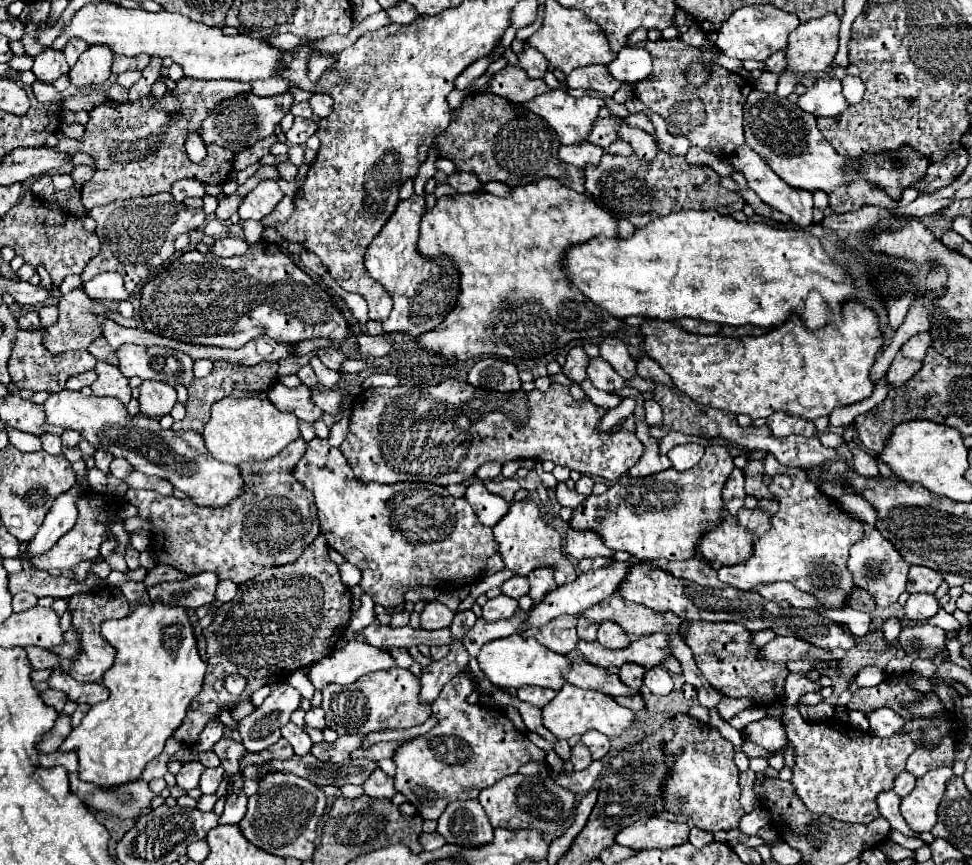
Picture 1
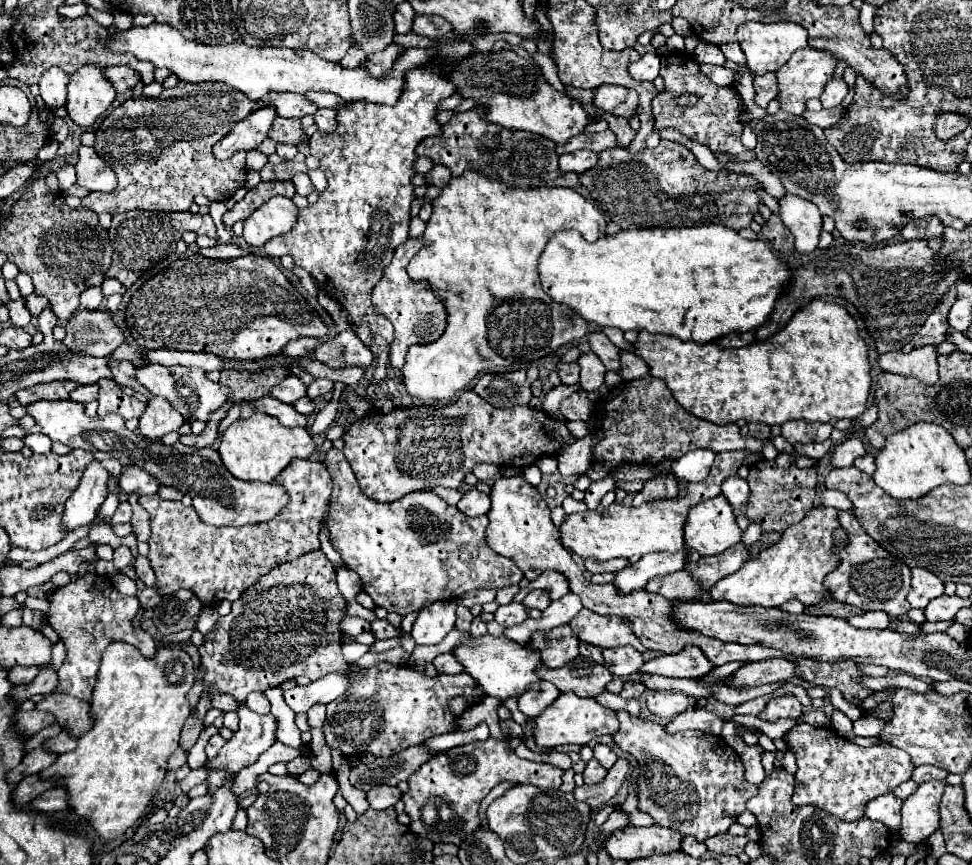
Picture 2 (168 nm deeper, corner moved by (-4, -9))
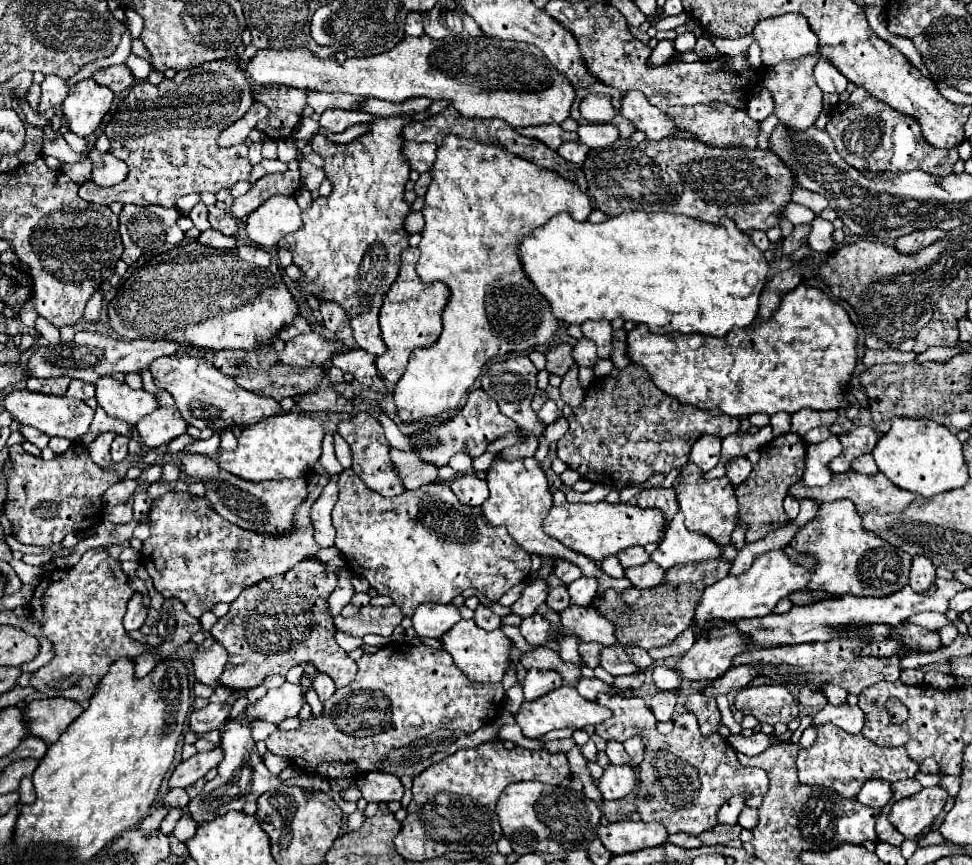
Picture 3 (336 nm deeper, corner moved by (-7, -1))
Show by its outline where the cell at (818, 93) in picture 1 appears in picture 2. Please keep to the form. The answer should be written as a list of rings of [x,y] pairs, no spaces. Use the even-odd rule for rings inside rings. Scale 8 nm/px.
[[[832,77],[826,87],[824,87],[824,93],[820,95],[820,101],[826,109],[832,109],[832,107],[838,107],[842,105],[842,99],[846,97],[848,93],[848,85],[842,81],[842,79],[836,79]]]

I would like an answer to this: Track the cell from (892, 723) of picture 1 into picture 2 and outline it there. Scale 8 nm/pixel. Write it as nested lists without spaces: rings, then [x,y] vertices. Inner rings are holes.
[[[862,715],[858,721],[854,721],[854,733],[860,737],[876,737],[884,729],[886,721],[872,717],[872,715]]]

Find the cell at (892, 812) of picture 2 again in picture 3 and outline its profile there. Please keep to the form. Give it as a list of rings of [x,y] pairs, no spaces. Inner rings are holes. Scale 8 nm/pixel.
[[[869,779],[865,781],[865,785],[859,789],[857,793],[857,801],[861,801],[867,807],[885,807],[891,799],[891,785],[887,781],[881,779]]]

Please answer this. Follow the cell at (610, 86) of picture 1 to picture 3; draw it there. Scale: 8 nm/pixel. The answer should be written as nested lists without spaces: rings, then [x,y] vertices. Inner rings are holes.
[[[627,91],[621,101],[621,115],[629,119],[635,129],[643,131],[649,141],[661,141],[665,137],[677,137],[677,127],[669,115],[663,115],[657,107],[653,107],[643,93]]]

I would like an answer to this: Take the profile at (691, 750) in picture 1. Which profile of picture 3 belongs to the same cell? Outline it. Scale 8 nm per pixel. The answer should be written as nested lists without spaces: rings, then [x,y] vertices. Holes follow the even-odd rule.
[[[599,693],[597,703],[611,709],[613,717],[595,727],[595,733],[605,741],[619,741],[633,735],[645,737],[645,759],[639,765],[639,795],[637,795],[637,811],[645,823],[661,823],[667,833],[687,833],[701,835],[703,831],[717,825],[719,807],[731,799],[733,795],[765,795],[769,789],[769,779],[763,769],[745,767],[737,761],[735,749],[721,739],[721,735],[713,735],[703,739],[697,729],[697,719],[693,713],[681,713],[675,719],[675,727],[669,735],[661,735],[655,729],[657,719],[647,709],[641,697],[619,697],[609,693]],[[645,793],[649,793],[649,801],[645,801]]]

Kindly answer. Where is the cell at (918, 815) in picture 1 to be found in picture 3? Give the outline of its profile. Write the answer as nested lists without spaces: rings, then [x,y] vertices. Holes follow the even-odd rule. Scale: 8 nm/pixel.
[[[937,785],[927,787],[927,789],[919,791],[917,795],[895,803],[891,807],[889,821],[905,839],[915,839],[943,811],[947,797],[949,795],[945,789],[941,789]]]

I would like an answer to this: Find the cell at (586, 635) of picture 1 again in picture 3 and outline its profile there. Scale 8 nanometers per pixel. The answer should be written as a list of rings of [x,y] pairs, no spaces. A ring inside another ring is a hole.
[[[581,643],[581,645],[579,645],[581,661],[583,661],[587,667],[595,669],[595,667],[599,665],[599,651],[601,651],[601,649],[603,649],[603,647],[597,645],[597,643]]]

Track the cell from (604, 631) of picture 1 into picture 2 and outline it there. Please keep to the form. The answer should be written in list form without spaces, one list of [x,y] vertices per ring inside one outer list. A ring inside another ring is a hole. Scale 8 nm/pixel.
[[[622,647],[622,649],[604,649],[604,665],[614,673],[616,677],[628,677],[630,673],[636,673],[644,659],[642,655],[632,649],[632,647]]]

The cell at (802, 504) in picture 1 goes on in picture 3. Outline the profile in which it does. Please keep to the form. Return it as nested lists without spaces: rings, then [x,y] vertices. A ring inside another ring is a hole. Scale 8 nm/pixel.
[[[769,551],[761,555],[753,567],[739,575],[731,577],[727,575],[725,579],[709,585],[703,589],[703,597],[695,609],[693,625],[699,627],[697,635],[709,635],[709,629],[705,629],[707,623],[713,619],[723,619],[723,621],[737,621],[737,619],[755,619],[755,617],[765,617],[773,611],[779,599],[787,597],[791,591],[797,589],[807,589],[809,581],[809,571],[791,563],[789,557],[783,551]]]

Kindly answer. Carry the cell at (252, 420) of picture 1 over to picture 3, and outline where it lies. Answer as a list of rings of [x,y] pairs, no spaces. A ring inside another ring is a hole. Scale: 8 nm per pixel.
[[[283,413],[267,417],[257,425],[247,425],[239,437],[235,451],[219,453],[219,467],[247,481],[269,481],[269,479],[297,479],[307,475],[319,455],[325,429],[319,419],[301,413]]]

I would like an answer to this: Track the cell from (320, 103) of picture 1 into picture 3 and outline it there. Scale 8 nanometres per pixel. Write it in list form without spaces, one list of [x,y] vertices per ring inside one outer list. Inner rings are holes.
[[[327,109],[321,119],[319,119],[319,125],[329,129],[331,133],[341,133],[345,131],[347,127],[351,125],[357,125],[357,123],[367,123],[367,121],[373,121],[373,119],[381,119],[381,117],[375,117],[375,115],[369,115],[369,113],[363,113],[363,111],[345,111],[345,109]]]

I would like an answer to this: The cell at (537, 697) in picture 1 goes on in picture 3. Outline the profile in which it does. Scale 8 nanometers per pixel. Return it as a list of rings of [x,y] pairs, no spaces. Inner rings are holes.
[[[529,669],[523,681],[523,691],[525,699],[533,701],[557,687],[563,685],[563,679],[557,671],[541,671],[541,669]]]

